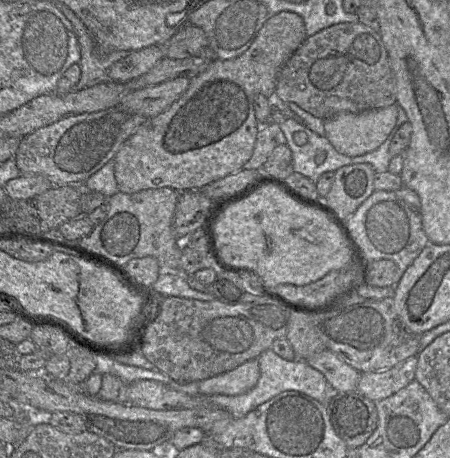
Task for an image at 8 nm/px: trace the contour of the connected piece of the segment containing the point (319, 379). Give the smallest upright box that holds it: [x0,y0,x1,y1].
[205,347,327,418]

